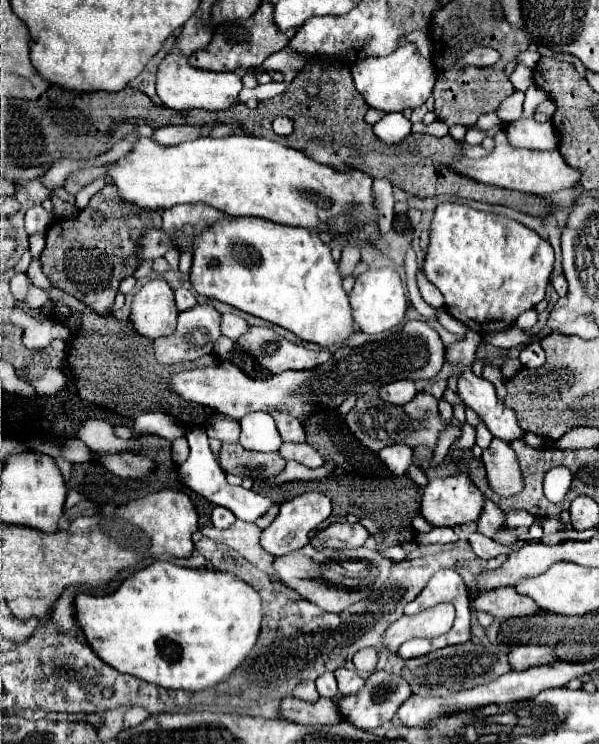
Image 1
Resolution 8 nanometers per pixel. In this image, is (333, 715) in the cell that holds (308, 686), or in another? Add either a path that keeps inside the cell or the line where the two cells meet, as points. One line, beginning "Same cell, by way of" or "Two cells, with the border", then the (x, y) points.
Two cells, with the border (293, 696), (296, 696), (298, 699), (307, 702), (318, 702), (318, 699), (321, 698)

